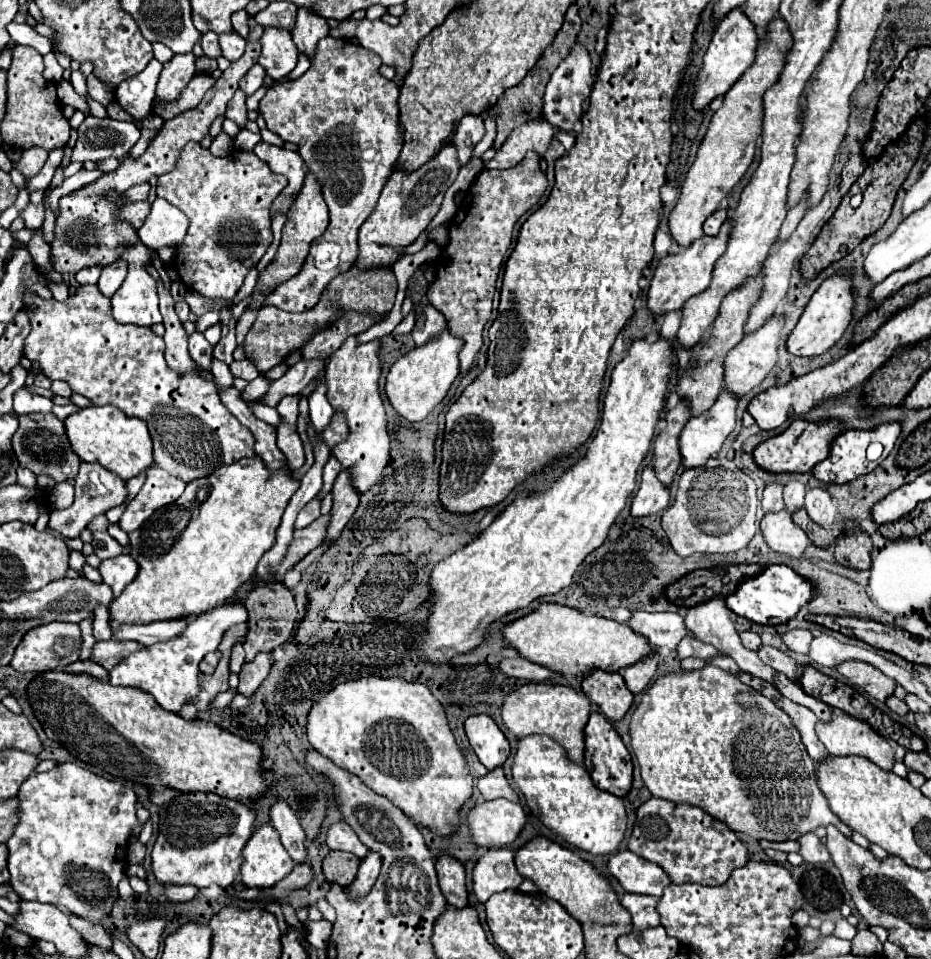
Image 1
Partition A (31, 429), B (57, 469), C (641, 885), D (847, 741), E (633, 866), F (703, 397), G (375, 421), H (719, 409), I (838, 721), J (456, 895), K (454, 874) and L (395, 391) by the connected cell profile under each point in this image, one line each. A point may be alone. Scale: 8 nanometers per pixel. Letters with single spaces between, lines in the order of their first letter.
A B
C E
D I
F
G
H
J K
L

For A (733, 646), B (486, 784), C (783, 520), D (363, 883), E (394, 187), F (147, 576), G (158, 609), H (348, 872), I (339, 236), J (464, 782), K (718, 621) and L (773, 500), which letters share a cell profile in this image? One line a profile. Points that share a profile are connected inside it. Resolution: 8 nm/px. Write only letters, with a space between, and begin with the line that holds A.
A K
B
C
D
E
F G
H
I
J
L

